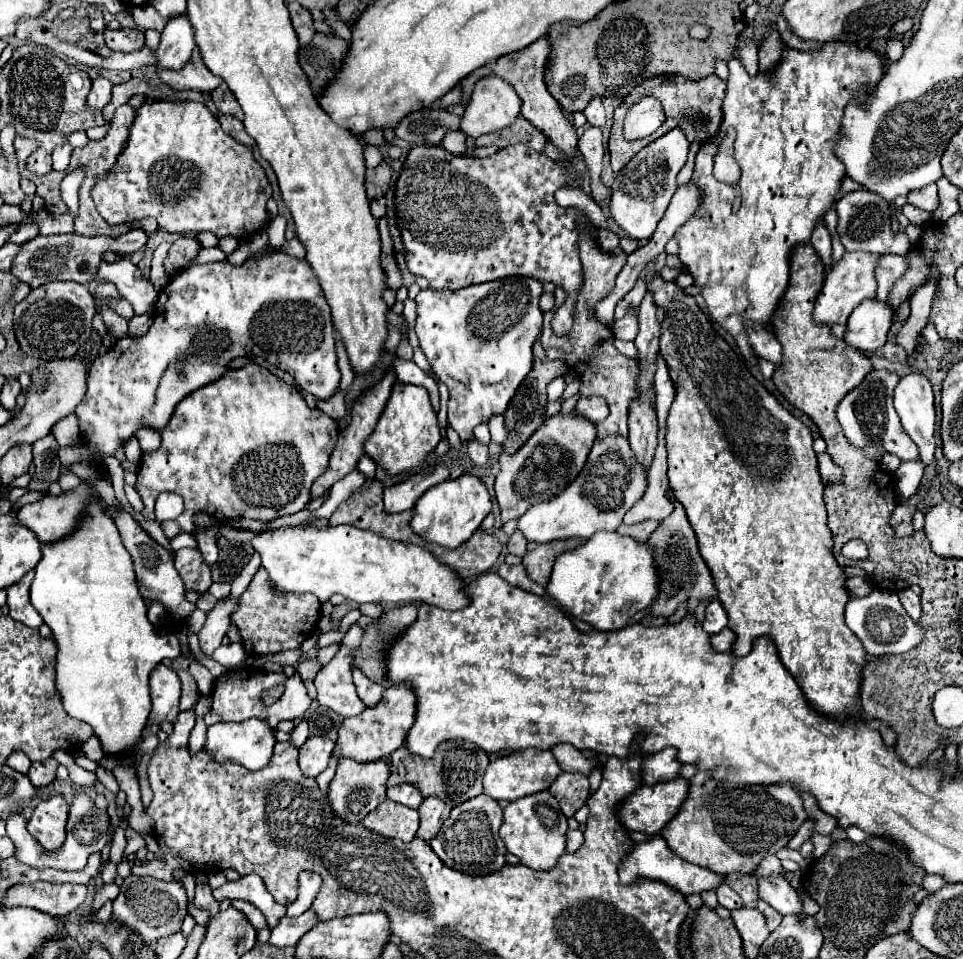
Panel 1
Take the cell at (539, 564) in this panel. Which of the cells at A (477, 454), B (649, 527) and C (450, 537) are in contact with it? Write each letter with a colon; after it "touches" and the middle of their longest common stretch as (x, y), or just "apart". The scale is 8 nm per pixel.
A: apart
B: apart
C: apart

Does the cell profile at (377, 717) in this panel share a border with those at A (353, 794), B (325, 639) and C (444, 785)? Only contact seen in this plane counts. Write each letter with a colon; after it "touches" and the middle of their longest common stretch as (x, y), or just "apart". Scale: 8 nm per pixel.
A: touches (363, 761)
B: apart
C: touches (394, 750)

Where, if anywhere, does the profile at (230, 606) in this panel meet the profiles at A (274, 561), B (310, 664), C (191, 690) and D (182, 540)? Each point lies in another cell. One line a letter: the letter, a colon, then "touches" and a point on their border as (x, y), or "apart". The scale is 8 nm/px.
A: apart
B: apart
C: apart
D: apart

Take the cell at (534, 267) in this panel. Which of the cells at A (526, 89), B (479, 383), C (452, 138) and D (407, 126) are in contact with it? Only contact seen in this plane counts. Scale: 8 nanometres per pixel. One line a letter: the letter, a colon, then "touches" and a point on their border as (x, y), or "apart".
A: touches (563, 161)
B: touches (487, 281)
C: touches (451, 152)
D: touches (428, 144)

